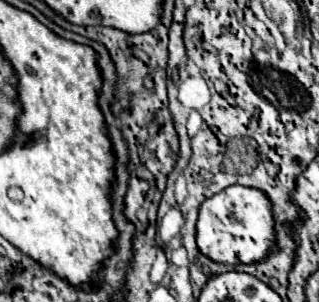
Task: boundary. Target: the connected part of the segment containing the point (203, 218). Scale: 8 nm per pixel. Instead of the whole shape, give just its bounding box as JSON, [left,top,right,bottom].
[196,185,274,265]

